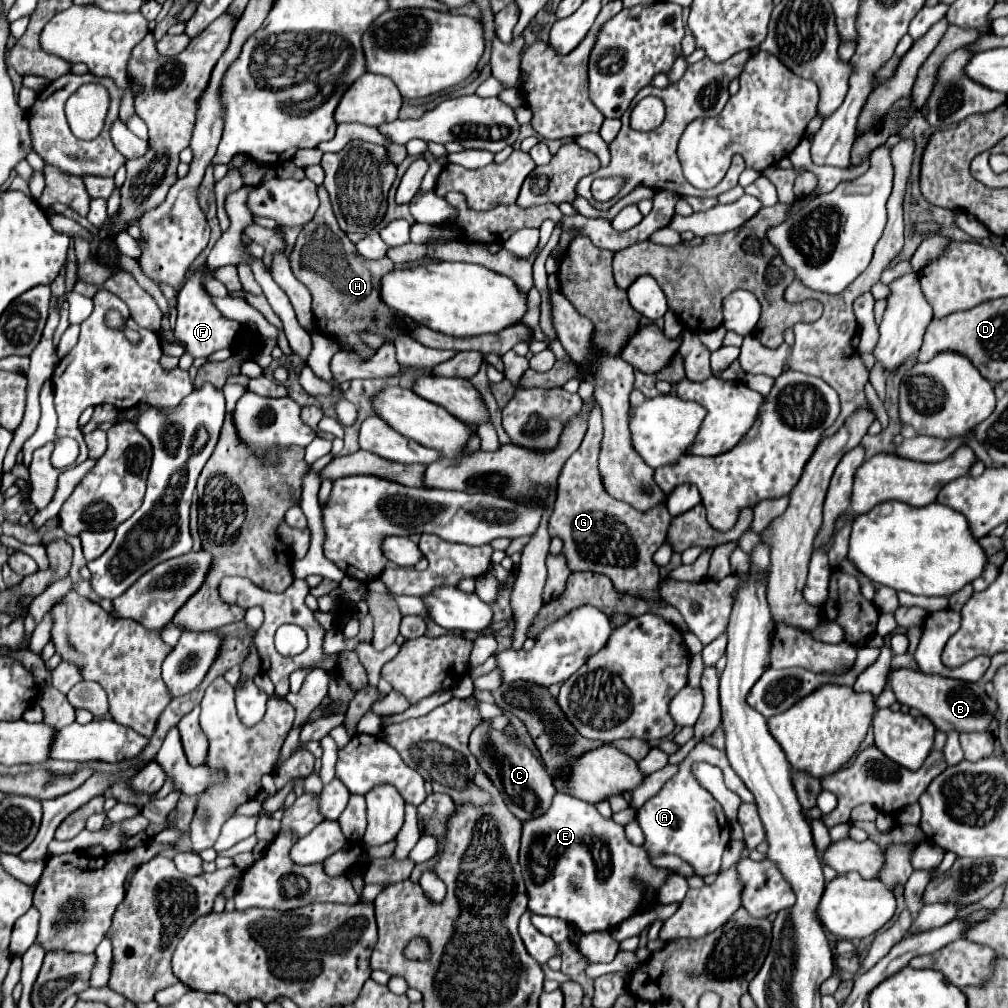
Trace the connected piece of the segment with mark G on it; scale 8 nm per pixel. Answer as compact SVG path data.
M581 382L577 392L585 402L593 404L591 416L587 420L585 438L575 454L563 464L557 480L555 508L549 518L549 534L563 540L561 554L567 560L571 572L599 572L611 578L617 590L633 594L645 600L661 600L659 596L659 568L653 564L653 554L665 542L665 534L671 522L671 514L665 506L639 512L627 502L615 500L603 490L597 472L599 444L603 436L603 418L599 404L593 402L593 384Z

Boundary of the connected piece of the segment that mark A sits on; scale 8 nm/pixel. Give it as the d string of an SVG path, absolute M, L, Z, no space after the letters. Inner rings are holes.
M703 740L679 764L679 772L671 780L667 780L665 786L637 810L637 822L645 834L643 848L645 848L647 856L653 858L653 856L675 854L681 860L689 862L699 876L719 872L721 854L723 854L725 846L729 844L727 818L721 814L721 804L713 796L709 796L709 792L697 782L697 778L691 772L691 764L703 762L703 760L723 768L725 784L729 784L729 790L739 794L743 802L753 802L751 790L747 786L743 786L741 778L733 772L733 768L727 762L725 752Z

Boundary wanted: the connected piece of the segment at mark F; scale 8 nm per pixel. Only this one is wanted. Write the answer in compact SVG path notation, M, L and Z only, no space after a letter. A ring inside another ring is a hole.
M203 264L179 290L177 294L177 324L175 324L175 338L185 346L185 352L193 358L207 358L221 348L231 348L237 340L241 324L235 320L225 318L217 306L213 304L209 292L205 290L203 276L207 274L207 266Z

